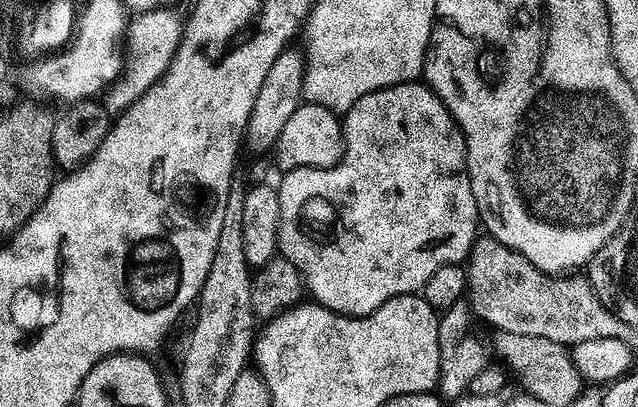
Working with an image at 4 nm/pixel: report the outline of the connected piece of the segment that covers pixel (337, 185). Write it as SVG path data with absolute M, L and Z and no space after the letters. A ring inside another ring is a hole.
M419 80L403 81L400 85L391 85L378 91L370 91L370 95L362 95L354 107L343 114L344 126L344 158L335 169L290 169L283 174L278 184L280 195L280 230L278 231L279 256L285 257L294 267L298 267L300 278L304 280L304 288L312 293L319 304L330 311L341 313L343 317L365 317L370 315L382 303L394 299L398 295L420 293L426 279L438 271L438 267L461 264L471 254L472 244L476 241L481 228L480 212L474 199L474 191L468 178L468 160L466 159L466 143L458 123L450 115L450 111L442 103L432 88Z

